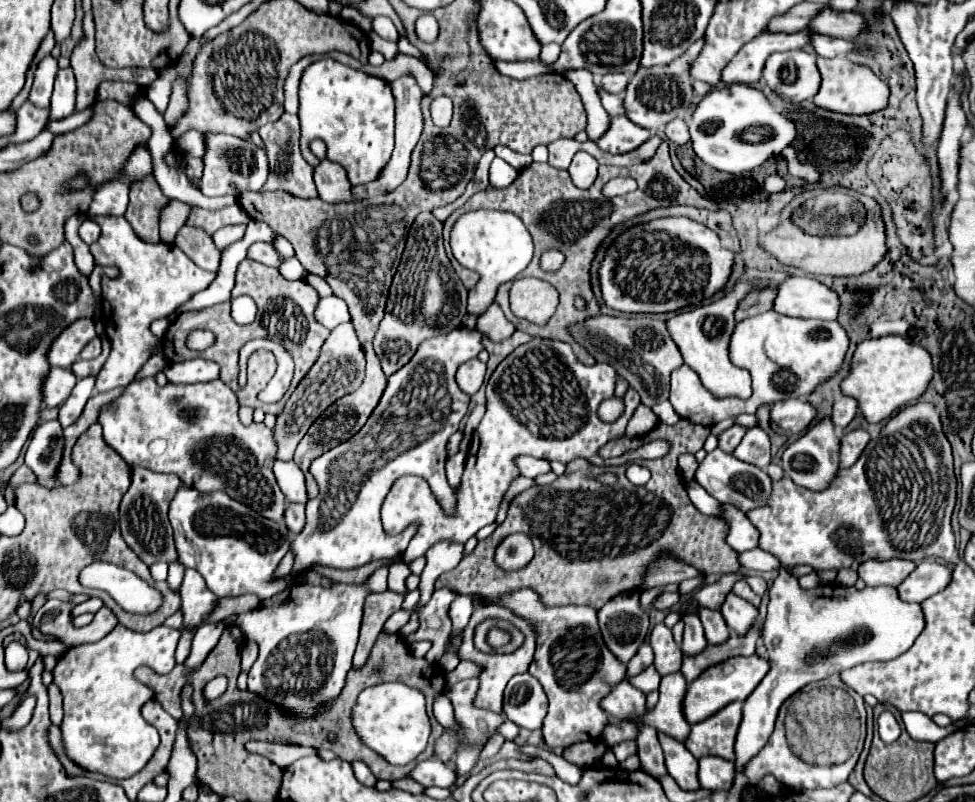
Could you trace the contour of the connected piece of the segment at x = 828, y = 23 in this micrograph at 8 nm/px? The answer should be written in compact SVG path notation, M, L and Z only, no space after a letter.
M824 7L824 11L820 11L820 15L816 15L816 19L812 19L812 23L808 23L808 27L822 35L850 39L862 31L864 19L856 11L844 13L844 11L832 11L832 9Z

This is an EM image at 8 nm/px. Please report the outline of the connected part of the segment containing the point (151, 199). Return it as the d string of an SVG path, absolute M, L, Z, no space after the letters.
M154 177L134 183L130 189L130 205L126 209L126 219L134 227L136 235L146 243L158 243L158 213L168 203L162 195Z

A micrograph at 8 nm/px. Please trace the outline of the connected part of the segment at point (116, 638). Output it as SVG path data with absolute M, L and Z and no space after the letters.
M116 625L104 639L88 645L76 645L70 647L56 663L52 669L54 683L60 687L62 697L64 697L64 719L60 725L62 731L62 743L66 749L66 755L80 765L86 771L102 773L112 779L127 779L140 771L154 755L160 735L156 727L144 721L140 715L140 707L154 697L154 689L136 681L134 671L140 665L150 667L152 671L164 675L170 673L176 665L174 661L174 649L178 643L180 631L170 629L170 627L158 627L150 633L136 633L128 631L124 625Z

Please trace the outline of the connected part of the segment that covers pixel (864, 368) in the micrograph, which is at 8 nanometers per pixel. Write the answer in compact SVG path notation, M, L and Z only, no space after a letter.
M886 335L868 339L856 347L850 363L850 373L842 379L840 389L842 395L858 401L858 409L868 423L878 423L882 419L888 419L900 407L916 401L924 393L930 379L932 359L928 351L908 343L904 337Z

